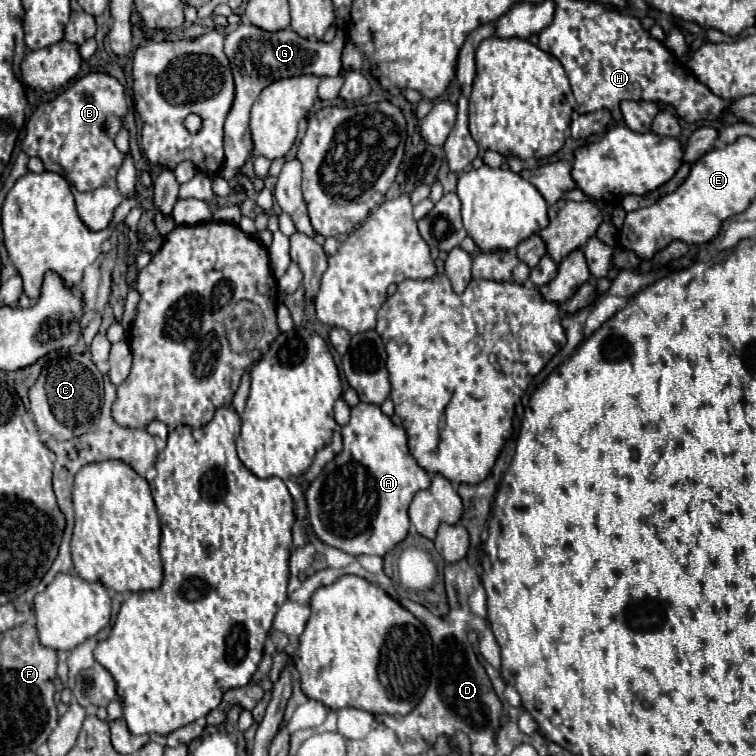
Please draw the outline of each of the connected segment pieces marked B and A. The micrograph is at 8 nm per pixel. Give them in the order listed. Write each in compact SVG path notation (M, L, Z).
M92 72L76 80L68 90L64 90L54 100L40 104L26 124L22 150L28 156L40 156L46 170L62 174L72 184L72 194L76 198L78 214L84 220L84 224L88 224L88 228L92 230L106 228L114 216L116 206L122 202L122 194L116 188L116 172L120 170L126 156L116 148L114 138L122 130L122 120L126 118L126 114L128 114L128 104L122 84L110 74Z
M364 404L352 408L350 422L342 426L344 448L340 454L328 462L316 480L312 480L306 488L306 508L308 520L316 536L324 540L324 544L334 546L352 556L360 554L376 554L384 556L398 542L402 542L408 534L408 504L418 490L426 490L430 486L430 476L424 468L416 464L412 454L408 452L408 436L402 426L396 426L376 404Z

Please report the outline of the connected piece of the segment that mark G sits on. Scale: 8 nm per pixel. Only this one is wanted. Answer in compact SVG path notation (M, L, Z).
M242 22L236 30L228 32L224 38L224 52L230 60L232 74L234 74L234 102L224 122L224 152L226 152L226 166L222 176L226 180L232 180L236 172L240 172L240 166L250 158L252 140L248 136L248 116L254 100L258 94L270 86L276 80L284 78L296 78L304 74L314 76L338 76L342 70L342 50L344 50L344 32L338 30L336 38L332 42L322 40L306 40L298 36L294 30L278 30L278 32L266 32L262 28L256 28L250 22Z

